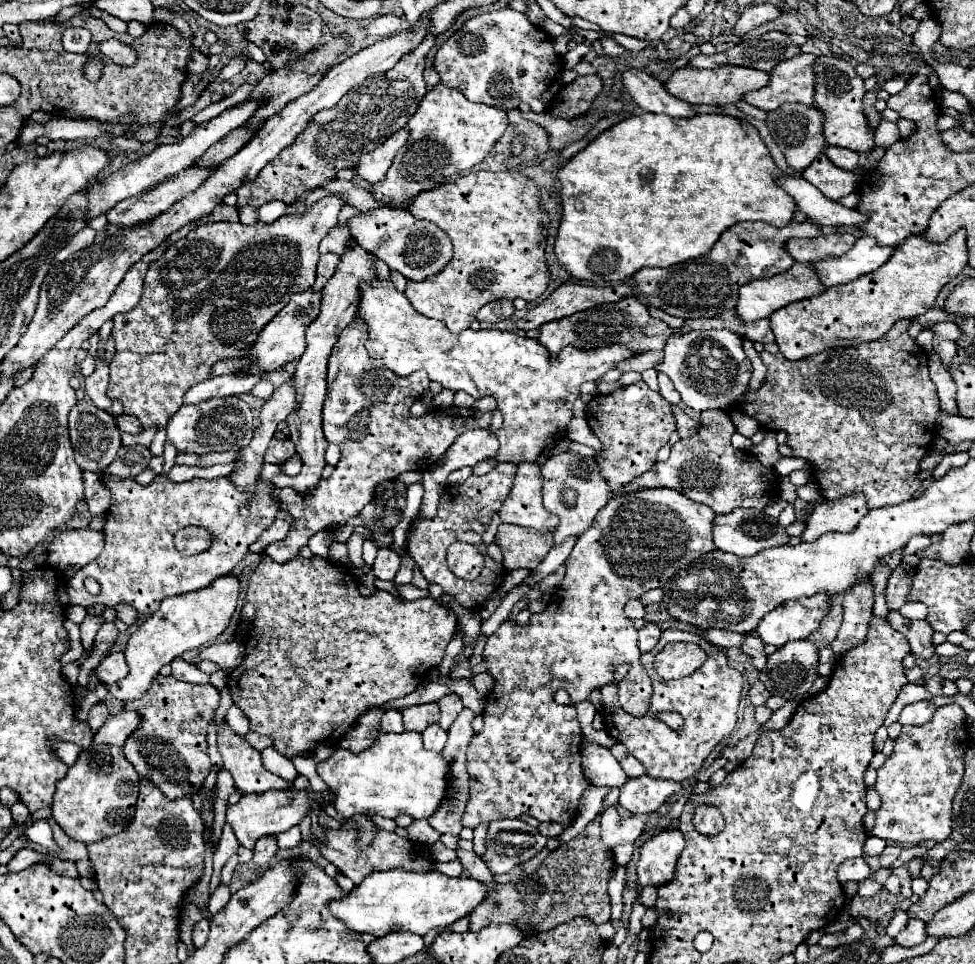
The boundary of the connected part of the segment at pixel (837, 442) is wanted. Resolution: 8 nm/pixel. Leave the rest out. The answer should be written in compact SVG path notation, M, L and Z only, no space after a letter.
M898 321L882 339L872 341L872 343L862 343L856 347L838 347L838 349L828 349L824 353L806 357L802 361L788 361L782 353L768 353L762 351L762 363L768 363L768 375L766 375L766 383L754 391L754 399L752 393L744 393L738 401L738 411L748 413L750 417L754 415L754 419L758 419L758 423L768 425L768 429L772 431L786 431L786 435L790 435L788 439L788 447L792 447L794 457L806 459L808 463L812 463L812 479L820 485L820 491L826 499L838 499L842 495L852 495L862 491L866 495L868 501L868 509L876 509L876 507L886 507L886 505L898 505L902 501L910 501L914 497L916 491L922 489L922 481L918 479L920 473L920 461L924 459L924 455L930 453L930 447L934 445L936 433L934 433L934 425L936 425L936 417L940 413L940 401L936 395L936 385L932 383L930 375L928 375L928 353L918 347L918 343L908 335L908 325L910 321Z

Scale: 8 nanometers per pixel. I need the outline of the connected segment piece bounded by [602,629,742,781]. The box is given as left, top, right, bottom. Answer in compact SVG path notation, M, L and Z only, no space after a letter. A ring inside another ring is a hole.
M668 629L662 633L658 645L644 653L640 658L641 664L650 673L654 683L654 695L650 701L648 715L636 719L628 715L620 703L618 703L617 686L614 683L602 687L602 715L604 715L604 727L610 737L624 743L626 749L644 765L646 775L656 779L672 779L672 781L686 781L698 773L698 769L704 765L710 751L736 727L736 713L740 703L740 691L742 691L742 673L728 665L728 659L724 653L720 653L714 645L710 645L704 637L688 631ZM670 641L688 641L696 643L706 651L706 661L700 669L696 669L690 677L666 681L654 673L653 663L656 653ZM658 711L676 711L680 713L686 723L680 729L670 729L662 721L658 721L654 715Z

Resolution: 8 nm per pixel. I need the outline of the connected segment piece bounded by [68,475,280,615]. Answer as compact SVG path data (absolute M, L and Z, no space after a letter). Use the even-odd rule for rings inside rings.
M102 475L100 479L106 485L106 489L112 493L112 501L106 511L106 525L104 525L104 543L106 545L104 545L104 551L90 565L80 567L68 581L70 601L74 605L82 605L82 607L90 607L96 603L106 605L106 607L116 607L118 603L128 603L138 613L152 615L160 607L160 601L164 597L198 591L198 589L210 585L220 575L228 575L236 567L236 563L240 563L248 555L250 543L254 543L260 537L260 533L272 525L272 521L280 509L278 499L272 497L274 485L270 481L264 481L262 477L258 477L258 485L252 495L242 493L230 481L230 477L218 477L218 479L210 479L210 481L192 479L192 481L184 481L184 483L174 483L166 475L158 475L148 485L140 485L132 477L120 479L120 477ZM188 525L204 527L206 531L210 531L210 537L212 537L210 549L206 549L198 555L190 555L190 557L182 557L176 551L174 535L178 529L184 529ZM84 577L94 577L100 583L100 587L102 587L100 595L94 597L84 589Z

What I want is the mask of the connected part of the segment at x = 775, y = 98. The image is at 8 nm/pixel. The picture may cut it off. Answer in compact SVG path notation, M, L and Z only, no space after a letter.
M810 53L782 61L770 73L770 85L746 95L746 101L762 111L774 111L782 103L814 103L814 61Z

